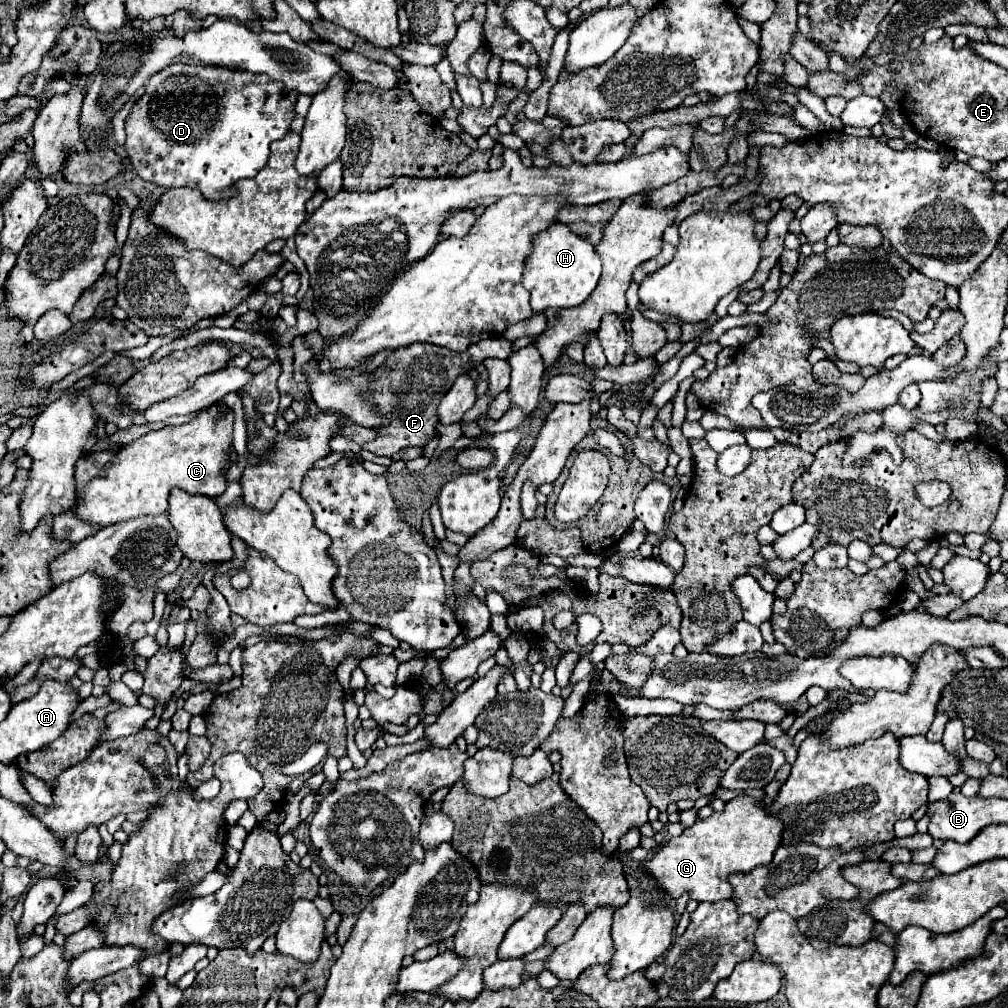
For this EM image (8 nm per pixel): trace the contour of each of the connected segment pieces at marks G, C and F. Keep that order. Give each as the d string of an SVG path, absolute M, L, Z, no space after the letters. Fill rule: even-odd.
M740 794L726 802L722 812L698 820L686 828L682 836L670 838L652 858L642 864L642 870L658 882L658 888L672 900L684 892L696 902L716 902L732 896L728 884L730 874L748 874L758 864L768 864L780 846L782 822L764 810L764 804Z
M206 408L202 410L192 422L182 426L166 426L156 432L148 432L146 436L124 444L112 462L108 462L108 468L104 468L98 476L98 480L90 480L82 492L82 498L76 502L76 514L92 524L98 526L112 526L130 518L138 516L158 516L166 512L168 508L168 494L172 488L180 488L188 494L202 494L202 496L218 496L226 490L226 476L222 472L224 466L230 464L230 452L232 452L232 422L234 414L230 408ZM218 414L224 414L220 420L216 420Z
M500 336L480 340L480 344L472 344L464 354L450 352L448 348L436 348L434 344L412 344L408 348L392 352L384 360L384 364L376 368L376 380L372 380L372 404L376 404L376 408L380 408L384 416L392 416L392 424L384 424L384 428L374 428L376 438L364 444L362 450L392 458L396 452L410 446L424 448L436 436L436 406L440 402L436 398L442 398L462 372L468 374L486 358L508 358L510 354L512 342Z

